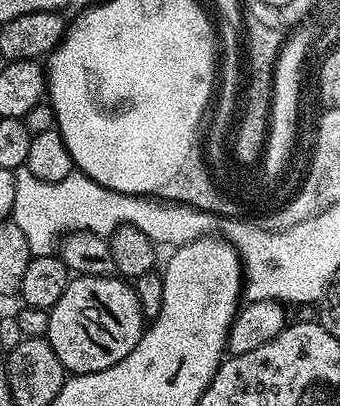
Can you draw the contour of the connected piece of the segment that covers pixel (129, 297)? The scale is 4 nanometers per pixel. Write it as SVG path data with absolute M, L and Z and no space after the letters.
M113 275L110 277L82 277L73 276L69 280L66 292L62 299L54 303L54 307L48 310L47 339L50 347L54 347L54 355L64 364L69 374L79 375L82 373L97 373L106 367L114 367L138 343L138 339L146 328L146 318L142 307L138 303L138 295L135 288L124 277Z

